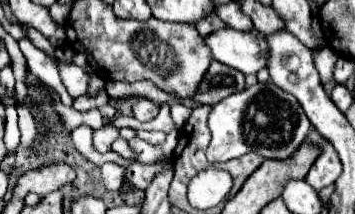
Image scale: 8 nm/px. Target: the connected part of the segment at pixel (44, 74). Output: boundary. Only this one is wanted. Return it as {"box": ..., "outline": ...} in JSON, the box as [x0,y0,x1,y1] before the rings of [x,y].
{"box":[20,40,74,107],"outline":[[[20,40],[20,50],[26,56],[28,68],[34,76],[38,76],[42,82],[50,84],[50,88],[54,88],[60,96],[61,102],[72,107],[74,99],[68,94],[62,80],[60,80],[60,70],[58,70],[58,62],[54,60],[54,56],[38,50],[30,40]]]}

